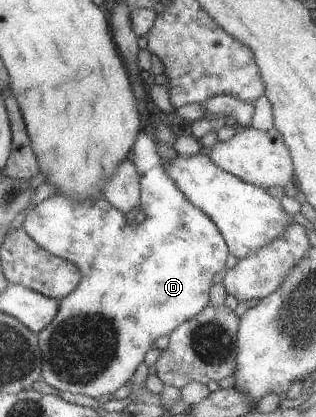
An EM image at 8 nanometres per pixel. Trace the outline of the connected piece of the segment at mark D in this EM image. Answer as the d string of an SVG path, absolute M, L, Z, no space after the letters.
M141 131L131 147L131 155L127 155L127 158L133 157L133 161L137 161L141 199L147 205L145 213L151 213L145 215L141 223L127 221L125 213L111 207L102 198L73 201L59 193L29 210L21 223L21 229L40 249L69 261L79 271L75 289L59 300L55 317L36 334L41 357L40 380L56 390L78 393L94 400L113 394L143 362L155 339L167 336L177 325L208 305L212 277L225 268L228 250L223 237L209 217L183 197L179 187L163 169L155 149L151 135Z

